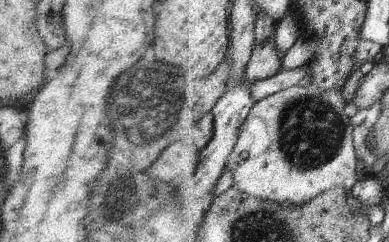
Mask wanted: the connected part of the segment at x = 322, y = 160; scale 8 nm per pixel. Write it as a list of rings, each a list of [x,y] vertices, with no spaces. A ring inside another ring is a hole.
[[[312,83],[292,86],[256,103],[228,164],[228,168],[234,171],[236,188],[264,201],[290,205],[309,204],[338,185],[344,184],[352,189],[359,182],[356,171],[358,153],[354,142],[354,125],[351,123],[353,110],[346,99],[343,91],[326,91]]]

